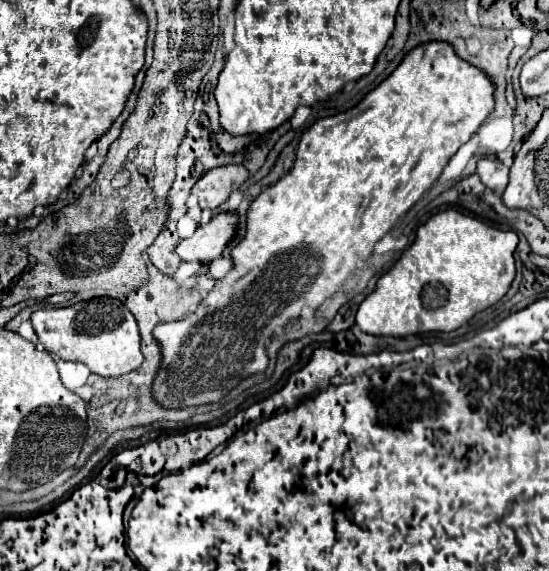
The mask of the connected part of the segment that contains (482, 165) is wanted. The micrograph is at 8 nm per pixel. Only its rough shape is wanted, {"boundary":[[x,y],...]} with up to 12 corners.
{"boundary":[[478,160],[476,174],[496,194],[508,184],[508,166]]}

